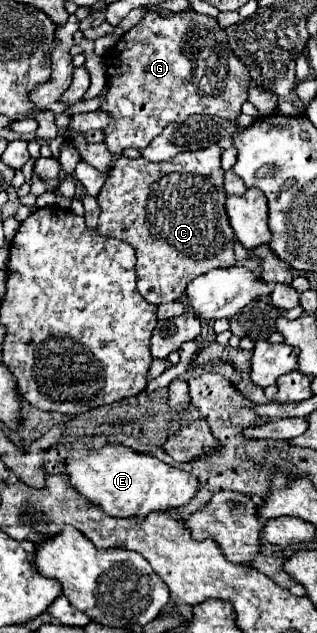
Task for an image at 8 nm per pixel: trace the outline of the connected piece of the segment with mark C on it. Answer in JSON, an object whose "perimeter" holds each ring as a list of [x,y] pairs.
{"perimeter":[[[212,144],[210,148],[178,154],[168,162],[148,162],[144,158],[130,160],[120,156],[114,162],[112,174],[104,182],[98,194],[100,206],[100,222],[98,232],[102,236],[112,236],[122,242],[128,242],[136,250],[136,278],[138,290],[150,304],[164,304],[178,300],[186,284],[206,274],[214,268],[228,268],[234,266],[234,244],[236,234],[226,216],[226,192],[222,188],[224,172],[220,168],[220,146]]]}

